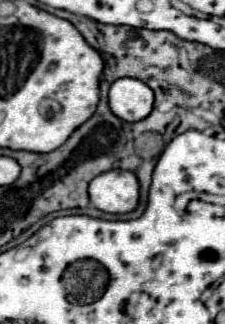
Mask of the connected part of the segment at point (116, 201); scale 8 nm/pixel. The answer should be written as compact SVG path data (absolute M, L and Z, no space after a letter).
M108 170L90 182L88 194L98 210L126 214L138 204L138 180L128 170Z

